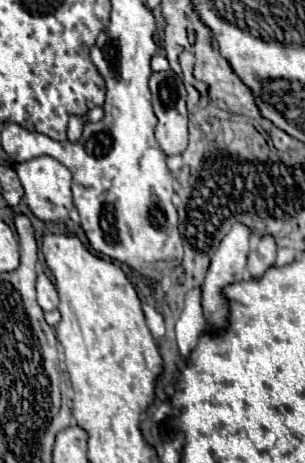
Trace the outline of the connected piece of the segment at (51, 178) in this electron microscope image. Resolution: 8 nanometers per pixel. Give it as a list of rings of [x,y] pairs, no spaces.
[[[36,157],[24,163],[16,165],[16,173],[22,181],[22,187],[26,189],[26,203],[30,207],[30,211],[44,223],[58,223],[62,221],[62,215],[68,215],[72,211],[72,193],[70,193],[70,181],[72,175],[70,171],[60,165],[56,159],[52,157]]]

